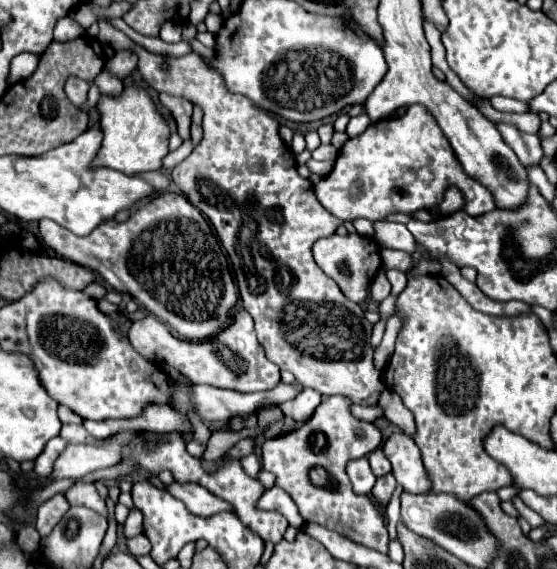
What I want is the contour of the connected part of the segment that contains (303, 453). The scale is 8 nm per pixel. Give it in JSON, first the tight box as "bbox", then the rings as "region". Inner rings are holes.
{"bbox":[262,396,388,552],"region":[[[326,396],[316,408],[314,416],[284,436],[264,440],[262,444],[262,468],[276,474],[276,484],[288,490],[294,498],[304,522],[318,522],[330,530],[344,534],[346,538],[370,546],[378,552],[388,552],[388,530],[384,524],[384,512],[368,496],[352,492],[346,476],[346,462],[362,458],[374,452],[382,442],[380,430],[372,422],[356,420],[350,414],[350,400],[342,396]],[[322,466],[328,474],[324,484],[314,484],[310,470]]]}

